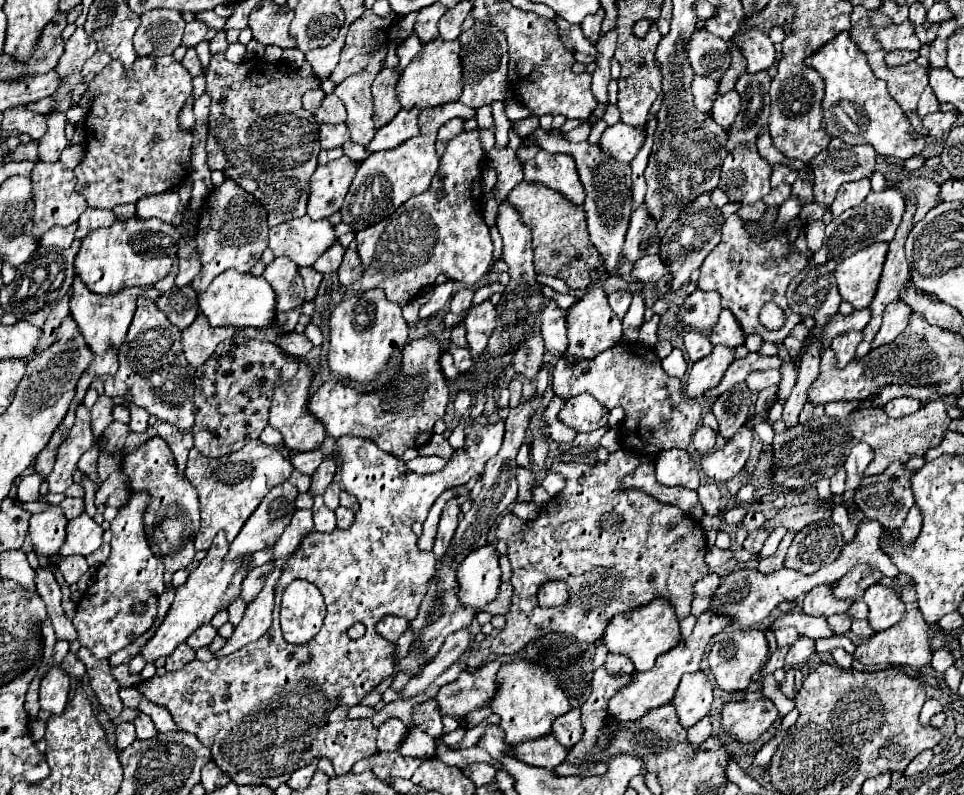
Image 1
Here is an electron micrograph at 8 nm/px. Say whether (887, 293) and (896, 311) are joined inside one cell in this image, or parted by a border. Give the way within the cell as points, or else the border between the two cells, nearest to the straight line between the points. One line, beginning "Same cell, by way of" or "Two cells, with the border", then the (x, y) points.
Two cells, with the border (871, 348), (874, 337), (876, 337), (881, 329), (886, 307), (892, 301), (899, 300)

